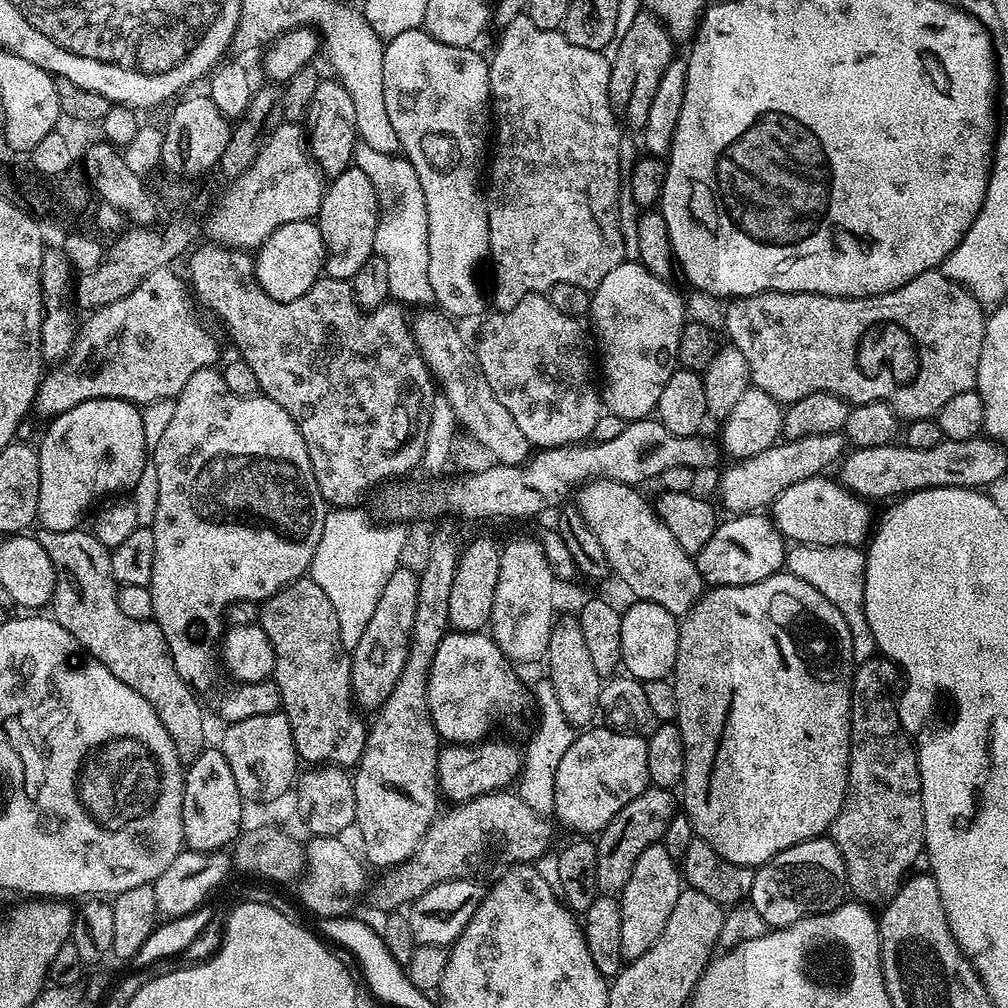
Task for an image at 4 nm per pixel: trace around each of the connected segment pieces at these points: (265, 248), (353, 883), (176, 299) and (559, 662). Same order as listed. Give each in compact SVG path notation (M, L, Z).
M303 220L302 222L286 222L286 226L278 226L278 230L274 230L274 234L270 234L270 238L266 238L266 242L260 245L255 253L254 263L256 280L262 286L262 290L270 294L270 298L278 302L290 302L294 298L302 298L302 294L306 294L310 286L314 286L314 282L320 279L324 272L324 243L319 223Z
M312 836L309 841L303 845L304 868L298 880L300 900L316 918L347 917L348 907L366 892L365 861L359 855L356 857L351 846L340 836Z
M171 267L154 270L154 274L150 274L137 288L130 290L130 294L126 294L126 298L118 298L118 302L101 304L99 308L95 309L95 311L89 315L92 317L90 317L85 324L83 321L83 323L79 325L76 341L72 343L71 352L53 367L56 369L54 369L49 376L47 373L47 375L41 379L40 389L36 391L36 403L34 405L35 415L45 416L45 418L61 416L64 412L69 412L74 406L78 406L82 402L90 402L91 400L97 400L98 398L118 398L119 400L128 400L131 404L137 406L147 406L154 402L158 402L159 400L172 400L180 393L182 386L186 386L186 382L190 382L190 378L194 378L194 374L198 370L211 368L217 363L215 360L220 356L220 348L216 345L215 338L208 333L207 326L196 317L197 305L190 299L190 292L186 287L185 281L183 279L180 281L172 271L173 269Z
M575 615L564 616L555 621L550 630L550 642L546 653L548 672L546 678L558 693L558 702L566 718L577 730L584 730L593 723L596 712L601 711L600 685L602 678L590 659L586 647L586 638L582 635L582 626Z

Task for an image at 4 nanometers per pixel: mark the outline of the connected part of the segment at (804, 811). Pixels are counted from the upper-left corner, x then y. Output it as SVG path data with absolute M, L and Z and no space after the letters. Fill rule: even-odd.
M786 570L746 586L709 587L687 616L679 621L679 626L678 658L670 679L678 694L678 714L674 722L680 728L686 754L682 808L690 818L693 833L714 846L726 862L755 870L770 858L782 854L782 850L790 850L790 846L823 837L844 805L844 796L848 793L848 759L852 749L854 646L850 626L846 626L846 618L842 618L842 614L838 614L838 610L834 610L834 606L830 606L830 602L826 602L814 586L810 586L810 582L802 582L802 578Z

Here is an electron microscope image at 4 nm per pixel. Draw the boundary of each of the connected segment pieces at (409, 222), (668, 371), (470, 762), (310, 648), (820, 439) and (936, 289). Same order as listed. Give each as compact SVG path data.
M363 142L357 143L353 156L353 165L362 170L374 183L379 201L383 208L379 211L375 234L373 253L383 258L386 262L388 274L388 288L390 296L399 303L420 304L416 306L428 306L434 302L433 290L430 287L429 278L429 222L427 221L425 185L418 179L418 174L411 163L402 156L390 156L379 154Z
M639 263L619 264L592 292L590 321L596 327L600 348L604 351L604 380L602 376L602 404L620 419L631 422L651 417L656 411L658 398L662 398L662 386L670 382L673 372L677 371L678 342L686 323L684 300L668 285L667 279L656 276Z
M485 738L475 744L457 744L455 746L441 747L436 779L438 781L439 791L443 793L443 795L445 792L445 794L452 799L452 802L473 800L479 796L485 796L487 792L504 790L517 783L522 769L521 749L516 749L508 740L492 739L493 738Z
M301 578L288 584L260 604L258 623L274 650L271 679L278 686L280 706L290 722L297 757L308 766L334 764L337 768L348 770L359 764L368 741L369 725L366 720L364 724L365 717L354 707L350 682L352 658L340 645L338 614L334 614L334 606L330 606L330 598L326 598L322 586L315 584L311 578Z
M832 432L832 433L823 433L822 435L818 434L810 434L808 437L794 437L789 439L787 442L777 442L772 445L772 447L767 448L766 450L762 450L762 454L758 454L757 456L751 456L750 458L746 458L745 460L737 460L735 462L729 463L731 464L728 469L725 470L724 473L720 476L720 496L724 499L724 508L728 511L728 514L756 514L761 510L767 509L775 500L778 498L778 494L782 494L782 490L786 490L786 486L794 486L794 482L802 482L806 478L810 478L811 476L818 476L824 473L827 473L829 470L828 467L831 466L832 463L835 465L837 461L841 459L845 455L846 452L846 440L840 432Z
M933 270L918 274L906 286L893 292L878 294L877 296L823 296L813 292L759 292L753 296L738 296L724 312L724 328L728 331L731 347L742 350L744 366L748 369L748 379L751 387L766 390L770 398L774 398L781 406L789 406L798 399L804 399L815 392L829 392L838 398L855 406L866 402L882 402L889 404L901 421L931 420L957 394L966 394L976 386L978 374L978 354L982 354L982 338L984 337L985 309L958 282L944 276L943 271Z

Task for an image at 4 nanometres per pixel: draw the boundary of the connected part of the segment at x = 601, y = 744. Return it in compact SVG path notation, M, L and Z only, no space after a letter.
M589 727L577 735L570 750L562 754L562 762L558 762L558 770L554 774L554 816L566 827L573 828L576 834L603 832L604 827L614 818L614 814L618 814L618 810L626 806L626 802L638 798L638 794L642 794L650 786L646 770L647 739L631 731L615 732L612 728L596 727Z

